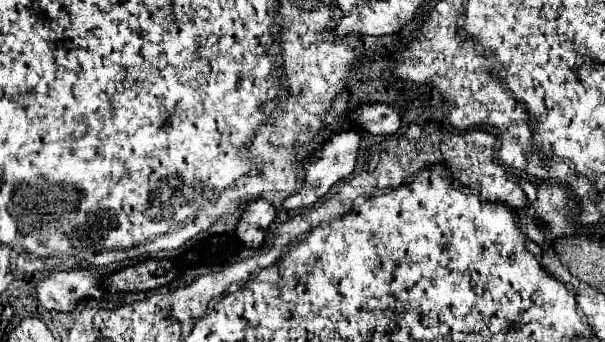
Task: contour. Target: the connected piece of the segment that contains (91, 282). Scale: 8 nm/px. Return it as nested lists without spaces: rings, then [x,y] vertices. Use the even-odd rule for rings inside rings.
[[[87,269],[59,271],[35,285],[39,305],[49,311],[69,313],[81,299],[101,299],[101,277],[89,273]]]

